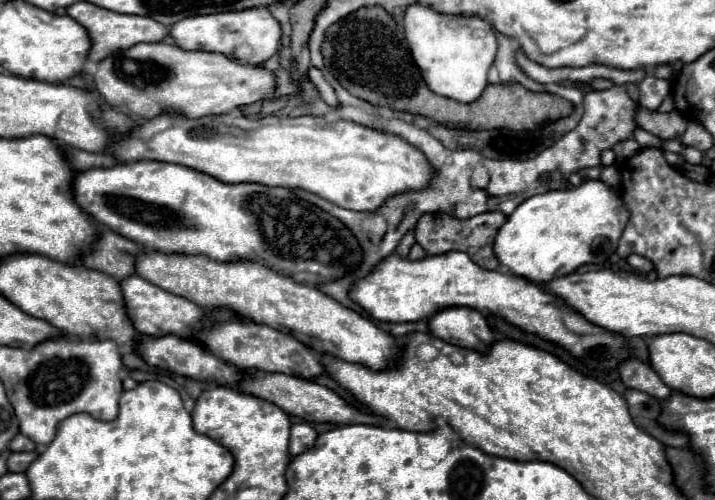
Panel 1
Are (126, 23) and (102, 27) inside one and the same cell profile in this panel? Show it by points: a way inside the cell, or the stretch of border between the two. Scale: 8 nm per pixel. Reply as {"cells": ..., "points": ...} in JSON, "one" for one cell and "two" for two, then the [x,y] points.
{"cells":"one","points":[[105,23]]}

